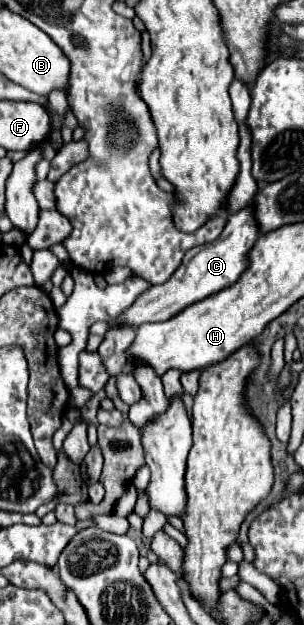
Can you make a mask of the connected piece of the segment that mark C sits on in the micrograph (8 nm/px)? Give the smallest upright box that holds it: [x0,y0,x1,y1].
[111,207,259,327]

